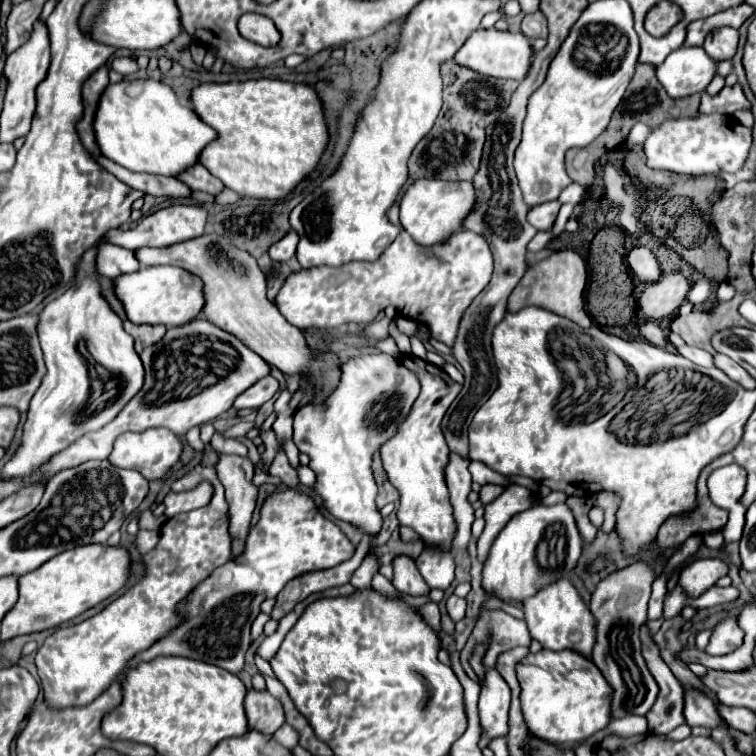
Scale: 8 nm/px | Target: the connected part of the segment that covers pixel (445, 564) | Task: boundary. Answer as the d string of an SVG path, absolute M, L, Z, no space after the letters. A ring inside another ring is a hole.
M426 546L424 552L416 558L416 566L430 588L446 590L454 580L454 558L452 552L438 550L434 546Z

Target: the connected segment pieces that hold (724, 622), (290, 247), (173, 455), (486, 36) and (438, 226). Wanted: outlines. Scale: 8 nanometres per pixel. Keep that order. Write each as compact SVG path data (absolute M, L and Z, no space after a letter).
M726 616L714 626L714 632L712 632L706 652L714 654L714 656L730 654L736 648L740 648L742 642L744 642L744 630L738 626L738 618Z
M288 232L288 236L284 236L280 242L276 242L276 244L268 250L272 262L274 262L274 264L280 264L280 262L290 260L290 258L296 254L296 244L298 244L296 232Z
M148 428L146 432L140 434L124 432L122 436L118 436L108 460L118 468L132 468L138 470L144 478L156 480L164 476L178 462L180 452L182 452L182 440L174 432L168 432L166 428Z
M478 28L470 34L466 44L456 52L454 60L466 68L472 68L484 76L492 78L514 78L524 80L532 68L534 50L530 40L522 32L510 32L510 30L496 30L496 28Z
M416 180L400 202L400 222L420 246L438 246L464 228L464 220L476 208L476 188L472 182Z

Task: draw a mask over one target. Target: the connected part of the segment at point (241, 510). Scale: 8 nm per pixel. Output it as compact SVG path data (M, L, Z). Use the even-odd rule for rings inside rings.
M222 454L214 464L218 480L226 488L226 500L230 504L230 538L234 558L242 552L244 540L250 528L250 518L256 508L258 488L252 484L254 464L246 456Z

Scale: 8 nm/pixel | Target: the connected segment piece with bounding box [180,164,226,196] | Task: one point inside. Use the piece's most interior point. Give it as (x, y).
(198, 178)

